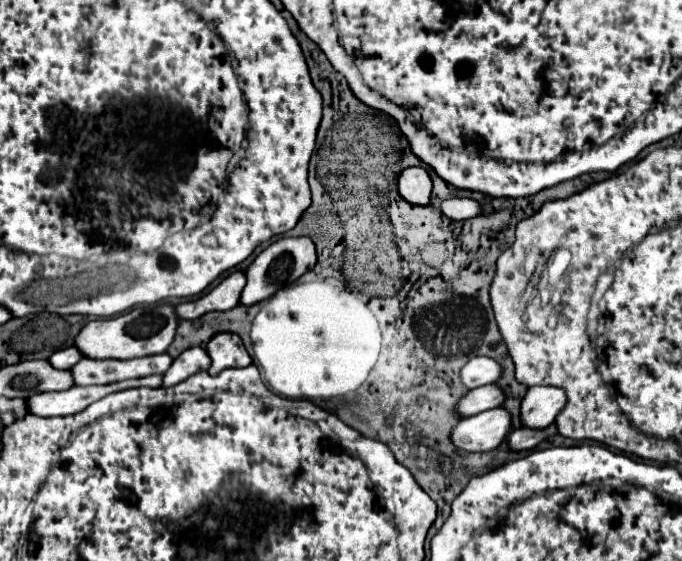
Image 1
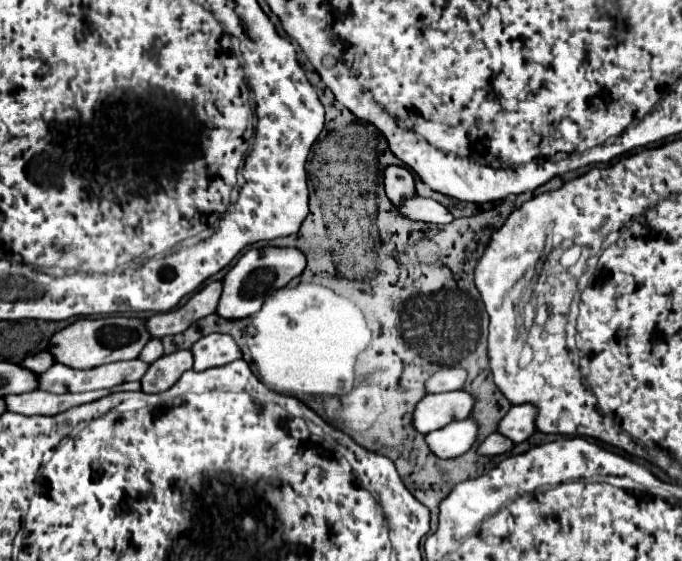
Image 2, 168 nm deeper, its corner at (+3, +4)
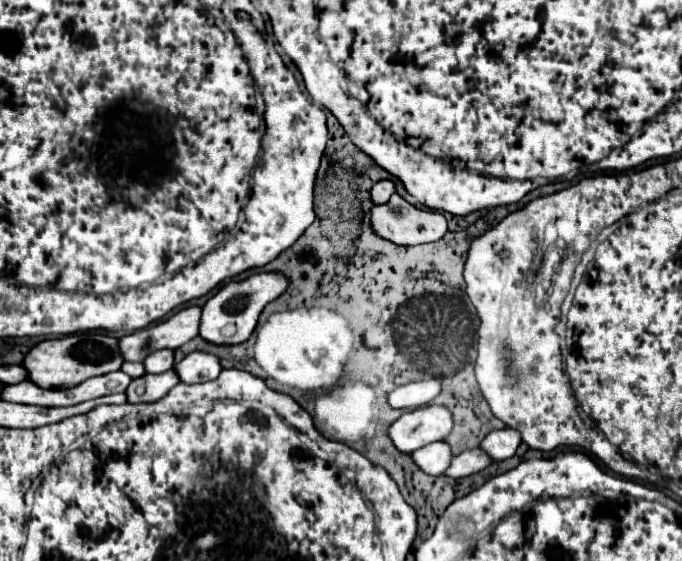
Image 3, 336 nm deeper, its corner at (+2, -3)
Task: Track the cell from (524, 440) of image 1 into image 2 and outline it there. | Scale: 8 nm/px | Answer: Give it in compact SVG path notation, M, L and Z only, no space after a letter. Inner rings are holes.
M493 433L489 435L481 445L479 445L479 453L481 455L499 455L499 453L507 453L515 447L515 443L511 439L507 439L505 435L499 435L499 433Z

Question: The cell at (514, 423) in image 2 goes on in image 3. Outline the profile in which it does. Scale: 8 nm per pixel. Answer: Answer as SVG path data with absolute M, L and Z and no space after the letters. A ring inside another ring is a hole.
M504 428L504 430L494 430L490 432L482 442L480 442L480 450L484 454L488 454L488 458L492 462L502 462L510 456L514 456L516 448L520 446L520 434L516 430Z

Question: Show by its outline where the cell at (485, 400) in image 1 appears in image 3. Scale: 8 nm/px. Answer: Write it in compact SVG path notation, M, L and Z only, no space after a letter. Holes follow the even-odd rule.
M424 406L402 414L388 428L388 436L402 454L412 454L430 442L444 440L450 430L452 418L444 406Z

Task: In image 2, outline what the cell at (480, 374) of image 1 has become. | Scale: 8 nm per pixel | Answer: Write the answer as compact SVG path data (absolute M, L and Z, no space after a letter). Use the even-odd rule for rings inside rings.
M445 367L437 371L433 377L427 381L427 391L429 393L443 393L443 391L455 391L461 389L467 381L467 371L461 367Z

